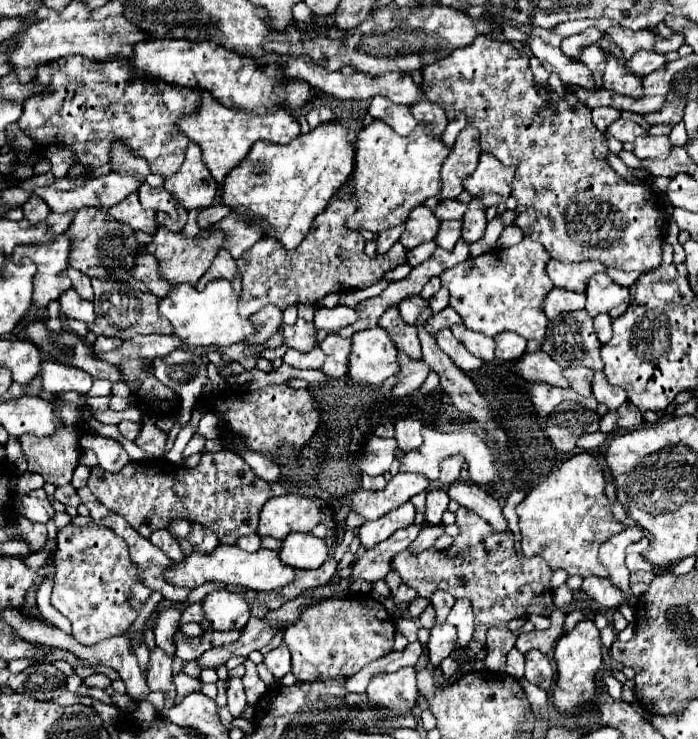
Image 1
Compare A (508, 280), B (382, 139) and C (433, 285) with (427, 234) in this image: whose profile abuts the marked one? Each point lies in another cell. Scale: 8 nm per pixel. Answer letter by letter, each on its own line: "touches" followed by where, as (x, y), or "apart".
A: apart
B: touches (411, 210)
C: apart

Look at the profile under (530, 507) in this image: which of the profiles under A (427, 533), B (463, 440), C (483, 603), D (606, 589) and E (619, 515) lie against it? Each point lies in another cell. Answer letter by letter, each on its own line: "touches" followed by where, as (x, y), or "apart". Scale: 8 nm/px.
A: apart
B: apart
C: touches (542, 558)
D: touches (595, 576)
E: touches (613, 517)

